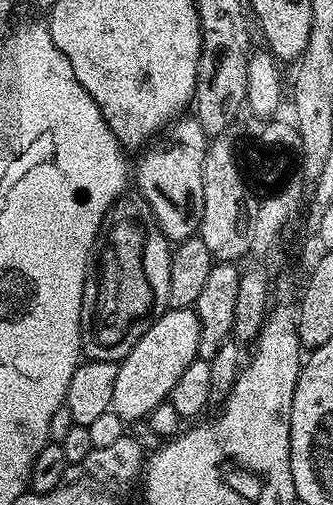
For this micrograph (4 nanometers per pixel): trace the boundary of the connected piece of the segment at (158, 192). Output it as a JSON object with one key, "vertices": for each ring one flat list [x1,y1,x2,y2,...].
{"vertices":[[180,117,170,124,142,152,139,164,133,167,133,183,136,183,138,194,149,201,149,209,153,209,155,220,168,240,192,238,198,232,203,220,203,166,205,165,205,153,209,142,208,135,202,131,202,127,195,117]]}

